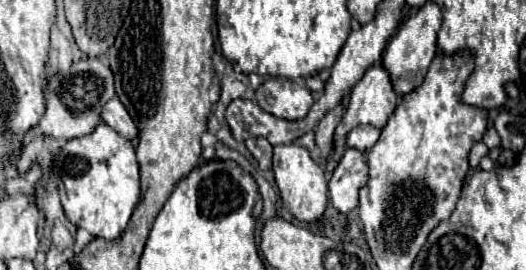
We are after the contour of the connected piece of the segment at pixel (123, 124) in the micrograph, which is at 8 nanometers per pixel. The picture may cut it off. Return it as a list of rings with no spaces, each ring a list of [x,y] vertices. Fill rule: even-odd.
[[[117,96],[105,104],[101,118],[105,124],[109,124],[113,130],[117,130],[121,136],[125,136],[129,140],[133,140],[139,134],[133,118],[129,116],[129,112],[125,110],[125,106],[121,104],[121,100]]]

